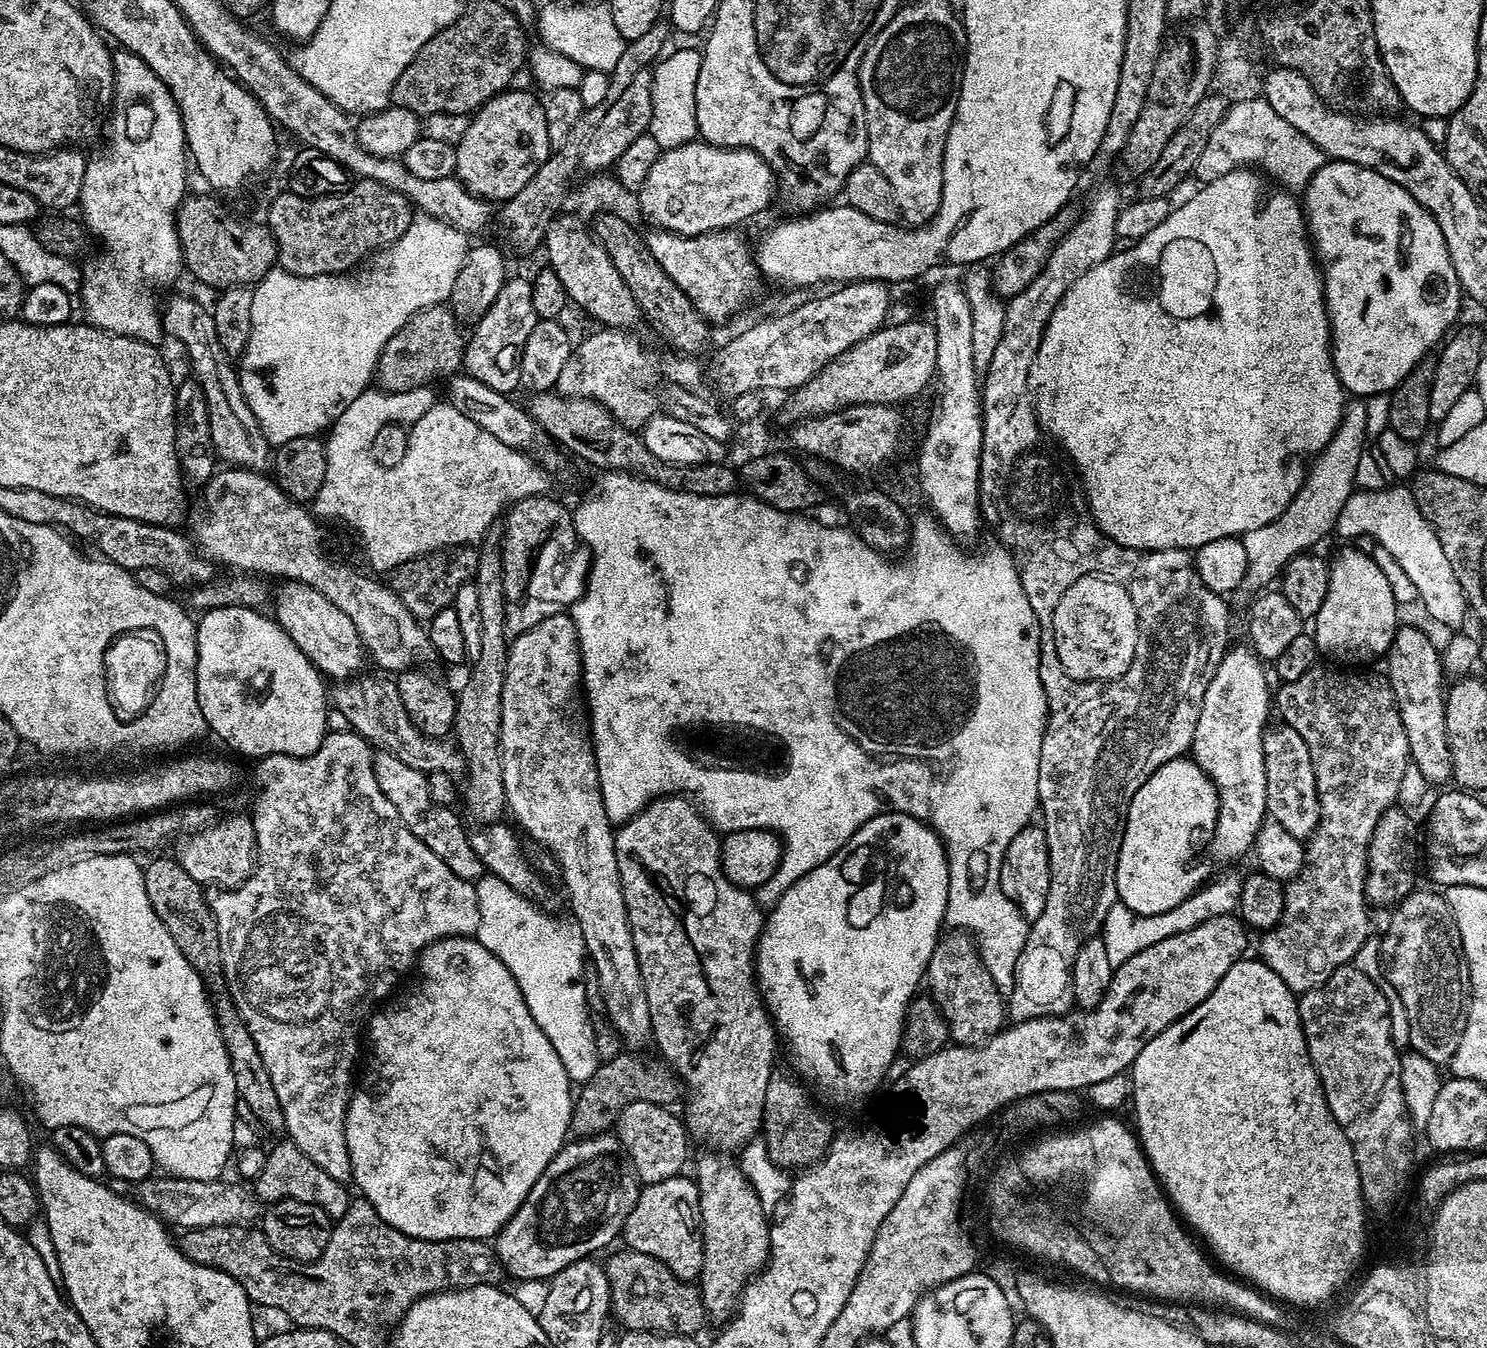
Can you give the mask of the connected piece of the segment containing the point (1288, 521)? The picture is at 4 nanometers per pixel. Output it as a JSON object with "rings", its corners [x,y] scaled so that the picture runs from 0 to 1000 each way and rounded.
{"rings":[[[907,296],[904,300],[904,309],[901,311],[897,325],[894,325],[894,328],[879,345],[877,360],[868,375],[865,375],[865,378],[862,378],[857,387],[851,387],[851,390],[846,390],[846,393],[841,393],[835,398],[839,418],[836,432],[837,437],[852,437],[855,434],[853,432],[855,430],[856,432],[871,412],[884,407],[884,404],[892,395],[895,395],[898,392],[900,381],[902,381],[902,375],[905,375],[905,369],[908,369],[913,361],[912,352],[915,350],[915,341],[919,338],[917,329],[920,326],[917,297]]]}

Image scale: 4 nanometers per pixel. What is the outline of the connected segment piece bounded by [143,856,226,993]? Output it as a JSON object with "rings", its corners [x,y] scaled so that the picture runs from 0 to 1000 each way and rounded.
{"rings":[[[108,635],[106,638],[101,639],[100,641],[98,640],[96,645],[98,663],[101,663],[101,672],[104,672],[104,678],[106,678],[106,681],[109,681],[114,696],[117,696],[117,702],[120,702],[120,705],[122,705],[125,714],[128,714],[128,717],[130,717],[134,726],[143,737],[145,737],[144,735],[150,737],[152,731],[151,729],[151,711],[148,704],[148,694],[145,689],[145,682],[138,659],[133,654],[130,654],[130,651],[128,651],[128,648],[125,648],[125,645],[122,645],[120,637],[118,636],[112,638],[112,636]]]}

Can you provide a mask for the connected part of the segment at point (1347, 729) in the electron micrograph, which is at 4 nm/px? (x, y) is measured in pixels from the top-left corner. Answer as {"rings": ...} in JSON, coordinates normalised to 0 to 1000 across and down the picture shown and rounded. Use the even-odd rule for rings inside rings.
{"rings":[[[886,494],[878,497],[878,500],[876,500],[876,503],[873,503],[873,506],[861,507],[860,508],[861,511],[859,513],[857,511],[857,513],[857,524],[858,522],[861,524],[861,532],[860,533],[863,536],[867,537],[870,542],[873,542],[873,545],[876,545],[876,550],[878,550],[878,553],[881,556],[881,565],[884,568],[884,577],[885,578],[885,585],[886,586],[886,595],[888,596],[888,609],[886,610],[885,616],[882,618],[881,622],[879,624],[877,633],[877,644],[872,651],[866,654],[863,660],[862,681],[856,688],[853,689],[852,691],[847,695],[847,711],[849,712],[851,717],[854,717],[854,720],[857,720],[857,723],[859,723],[859,726],[862,726],[862,728],[865,728],[865,731],[868,736],[872,737],[876,737],[880,736],[882,733],[886,733],[887,730],[890,730],[896,725],[897,720],[900,720],[903,715],[910,714],[914,703],[921,694],[921,689],[920,689],[920,676],[921,676],[921,671],[920,665],[917,663],[917,655],[920,651],[920,628],[921,628],[921,622],[924,619],[924,616],[927,613],[929,604],[939,596],[941,584],[943,583],[943,574],[946,574],[946,568],[948,566],[946,542],[943,539],[943,533],[940,530],[940,524],[939,523],[939,519],[936,514],[936,510],[933,501],[919,501],[917,499],[900,499],[900,495],[894,495],[897,496]]]}

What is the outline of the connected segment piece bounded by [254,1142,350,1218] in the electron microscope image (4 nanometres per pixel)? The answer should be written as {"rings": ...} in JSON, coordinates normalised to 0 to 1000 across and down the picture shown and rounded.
{"rings":[[[190,848],[180,852],[176,871],[174,871],[174,874],[171,877],[173,889],[178,894],[186,893],[188,890],[208,892],[214,894],[217,898],[219,898],[219,901],[222,903],[231,902],[235,892],[235,886],[234,887],[233,884],[235,882],[225,874],[222,874],[222,871],[219,871],[219,868],[217,868],[217,865],[208,862],[208,859],[206,859],[206,856],[203,856],[203,853],[200,849]]]}

